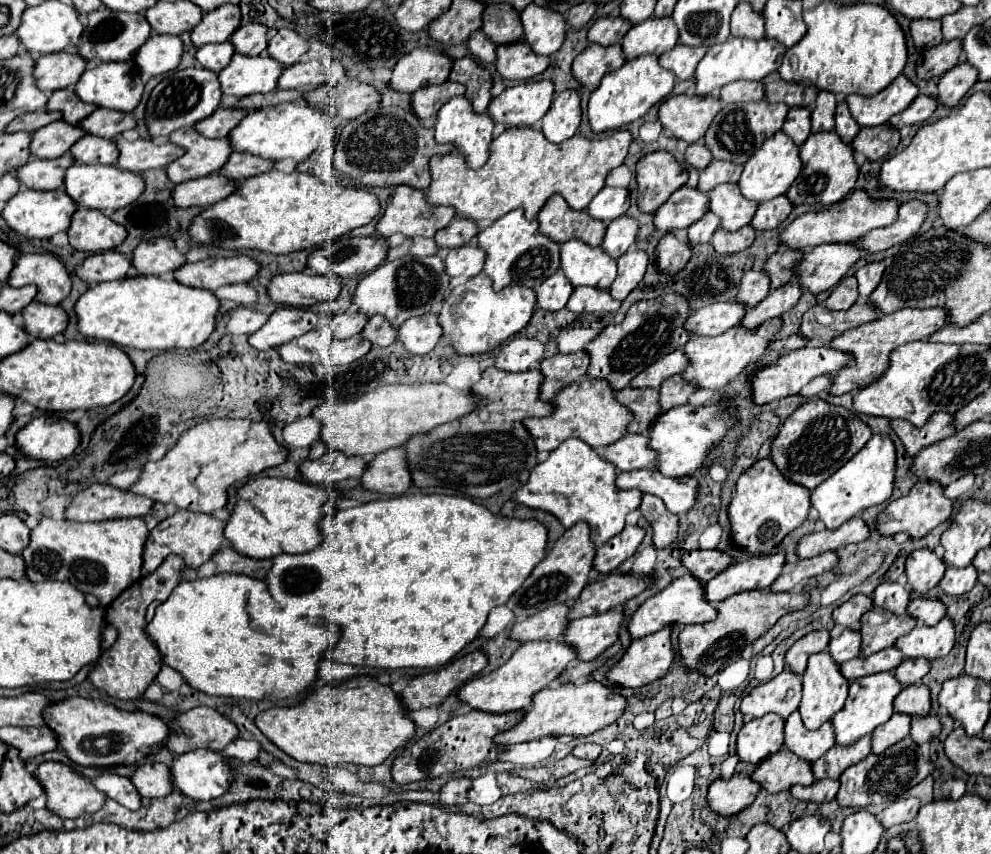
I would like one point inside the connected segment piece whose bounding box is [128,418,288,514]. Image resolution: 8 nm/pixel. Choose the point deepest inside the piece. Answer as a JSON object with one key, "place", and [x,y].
{"place":[207,459]}

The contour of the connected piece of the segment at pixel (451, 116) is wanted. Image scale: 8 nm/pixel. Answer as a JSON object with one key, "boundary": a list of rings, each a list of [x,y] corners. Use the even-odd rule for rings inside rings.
{"boundary":[[[456,96],[456,98],[448,100],[438,112],[436,142],[438,144],[454,144],[456,150],[466,156],[466,162],[472,168],[480,168],[480,166],[484,166],[484,162],[490,156],[492,128],[494,128],[494,120],[488,116],[488,112],[478,114],[478,112],[474,112],[474,108],[466,96]]]}

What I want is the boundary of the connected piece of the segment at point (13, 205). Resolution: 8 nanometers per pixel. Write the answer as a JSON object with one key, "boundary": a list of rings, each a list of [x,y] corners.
{"boundary":[[[20,190],[8,200],[2,210],[4,220],[10,228],[28,238],[52,238],[54,234],[68,230],[72,214],[76,212],[76,202],[64,190]]]}

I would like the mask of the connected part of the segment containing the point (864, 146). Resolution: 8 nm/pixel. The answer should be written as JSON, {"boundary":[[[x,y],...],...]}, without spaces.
{"boundary":[[[890,124],[876,128],[862,128],[852,142],[854,152],[864,154],[868,160],[880,160],[896,150],[900,142],[900,132]]]}

